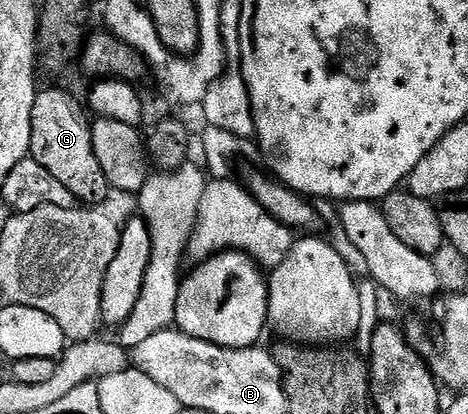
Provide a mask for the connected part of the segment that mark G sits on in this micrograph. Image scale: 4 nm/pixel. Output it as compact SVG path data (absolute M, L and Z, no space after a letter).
M47 88L36 91L35 101L33 102L33 118L31 119L31 150L30 159L41 162L41 166L45 166L45 170L49 170L49 174L53 174L53 178L57 178L57 182L61 182L61 186L65 186L65 190L69 190L69 194L75 196L76 201L82 202L87 206L99 206L103 199L109 193L109 185L106 180L105 172L101 168L101 162L97 160L97 156L93 150L93 134L91 133L92 121L86 107L71 92L66 92L63 88Z

